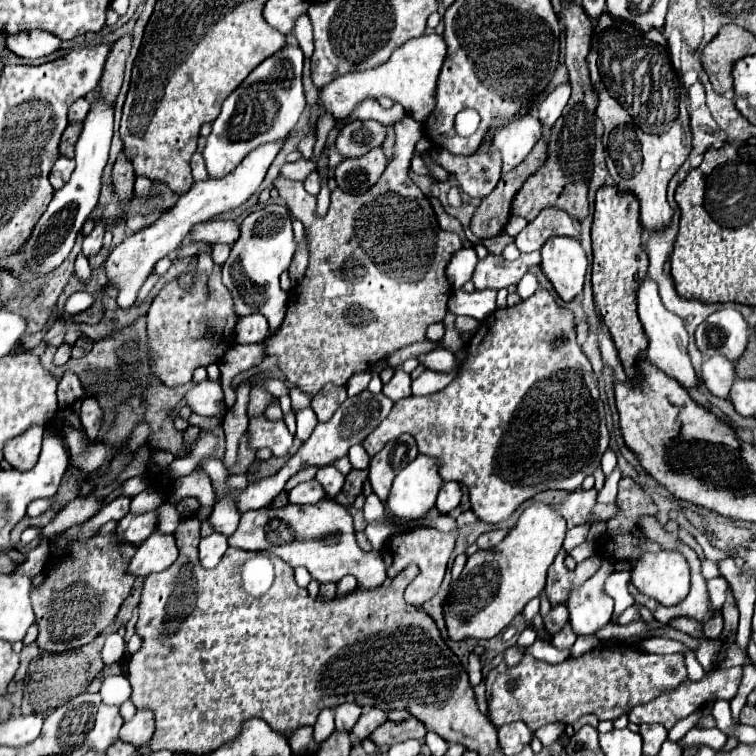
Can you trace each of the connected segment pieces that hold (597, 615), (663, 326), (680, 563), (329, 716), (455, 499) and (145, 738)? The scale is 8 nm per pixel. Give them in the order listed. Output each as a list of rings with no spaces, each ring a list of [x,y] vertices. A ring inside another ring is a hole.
[[[602,563],[602,569],[590,577],[584,585],[570,589],[566,607],[570,611],[570,623],[576,635],[592,635],[612,617],[614,601],[606,597],[604,582],[612,571],[610,563]]]
[[[648,277],[644,279],[644,283],[640,285],[638,289],[638,315],[640,315],[640,321],[644,325],[644,331],[648,335],[648,361],[652,365],[656,365],[658,369],[662,369],[668,377],[672,379],[678,379],[678,383],[686,389],[696,389],[698,387],[698,377],[696,377],[696,371],[690,363],[690,357],[688,357],[688,351],[686,351],[686,345],[688,345],[688,331],[684,327],[684,321],[676,315],[676,313],[670,313],[662,301],[660,301],[660,295],[658,295],[658,287],[654,281],[650,281]]]
[[[680,551],[646,553],[634,563],[634,587],[666,607],[682,603],[690,591],[690,567]]]
[[[322,709],[314,725],[314,741],[322,743],[334,733],[334,709]]]
[[[444,483],[438,493],[436,507],[440,513],[450,513],[452,509],[456,509],[460,505],[460,501],[462,501],[460,485],[458,483]]]
[[[138,709],[136,715],[128,721],[124,721],[120,729],[120,739],[126,743],[132,743],[134,747],[148,745],[154,733],[154,713],[152,709]]]

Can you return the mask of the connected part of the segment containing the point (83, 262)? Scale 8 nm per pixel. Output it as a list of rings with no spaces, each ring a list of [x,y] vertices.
[[[82,255],[76,257],[76,271],[74,271],[74,275],[76,275],[82,283],[86,283],[88,277],[90,277],[90,265],[88,265],[88,259],[84,259]]]

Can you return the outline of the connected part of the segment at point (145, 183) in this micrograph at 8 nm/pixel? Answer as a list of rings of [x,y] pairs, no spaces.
[[[136,177],[136,181],[134,181],[134,193],[142,195],[144,201],[150,201],[154,197],[154,193],[152,193],[152,181],[146,179],[146,177]]]

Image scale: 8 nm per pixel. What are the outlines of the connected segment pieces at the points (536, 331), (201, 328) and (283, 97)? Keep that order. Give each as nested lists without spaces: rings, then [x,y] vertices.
[[[540,289],[536,295],[532,295],[530,299],[514,305],[514,307],[506,307],[506,309],[498,309],[494,311],[490,317],[486,317],[480,327],[476,329],[476,333],[472,335],[472,339],[466,345],[468,349],[468,357],[462,363],[462,369],[458,373],[458,377],[444,387],[438,393],[432,395],[424,395],[424,397],[404,397],[400,401],[394,403],[390,415],[366,437],[364,441],[364,449],[368,451],[370,457],[374,457],[388,441],[394,441],[398,435],[402,433],[410,433],[416,443],[418,443],[418,451],[422,455],[430,455],[430,457],[438,457],[440,459],[440,473],[444,481],[458,481],[464,483],[468,493],[470,493],[470,505],[472,511],[478,519],[486,521],[486,523],[500,523],[504,519],[508,519],[526,499],[534,497],[540,491],[546,489],[564,489],[564,491],[574,491],[582,485],[584,477],[592,475],[592,471],[600,465],[600,459],[604,455],[604,451],[608,449],[608,441],[610,441],[610,433],[606,429],[606,413],[604,413],[604,403],[600,399],[600,391],[598,391],[598,381],[594,377],[592,365],[586,357],[586,353],[582,351],[582,347],[576,343],[576,333],[574,333],[574,319],[572,319],[572,311],[560,307],[554,297],[546,291]]]
[[[202,253],[202,255],[198,255],[194,289],[184,291],[178,285],[178,279],[168,283],[160,291],[160,295],[154,299],[154,303],[150,305],[146,319],[148,319],[148,351],[152,353],[152,373],[164,385],[176,387],[176,385],[184,385],[184,383],[192,381],[192,373],[196,367],[200,367],[200,365],[208,367],[208,363],[218,361],[228,351],[228,347],[232,345],[232,335],[234,335],[238,315],[234,313],[230,291],[222,285],[220,267],[212,261],[210,253]]]
[[[286,45],[272,57],[264,59],[222,103],[222,113],[212,123],[212,133],[202,151],[212,179],[230,175],[242,159],[262,143],[282,141],[298,123],[306,99],[302,89],[304,55],[298,45]]]

